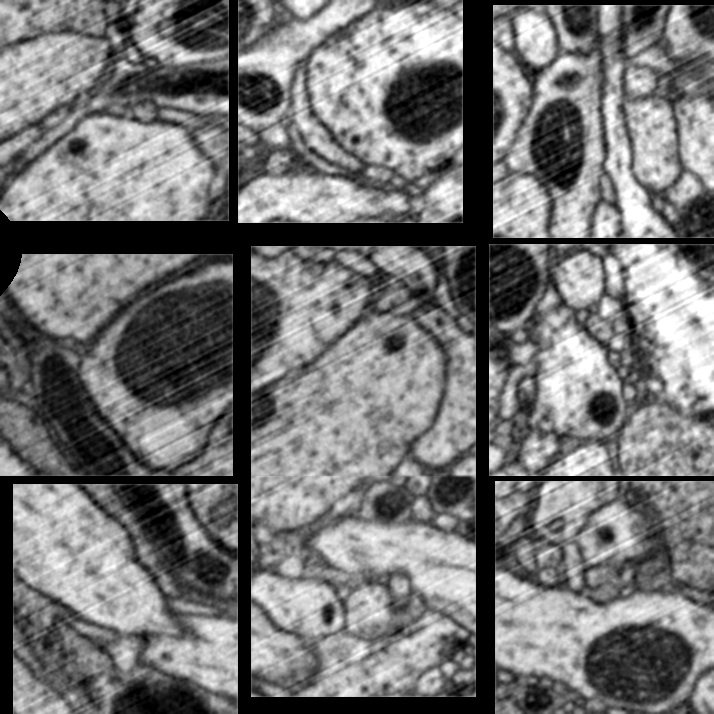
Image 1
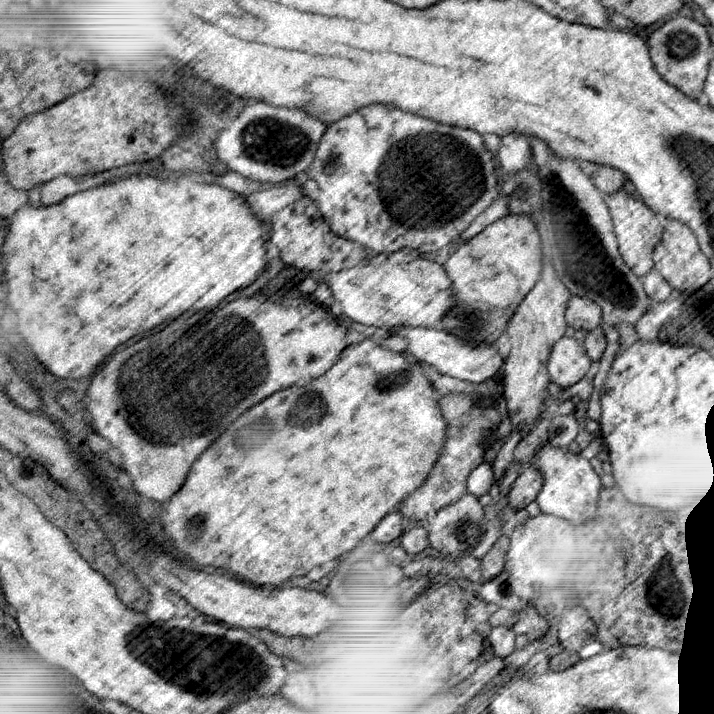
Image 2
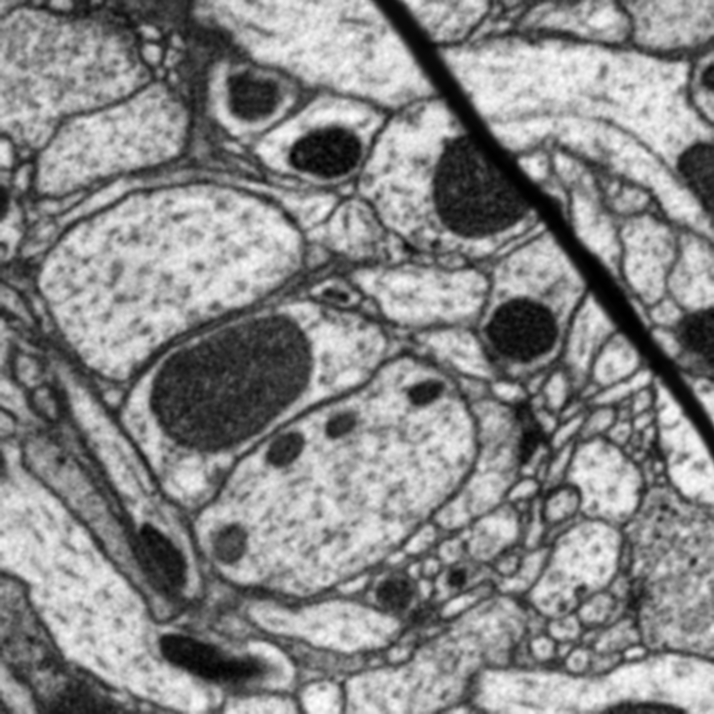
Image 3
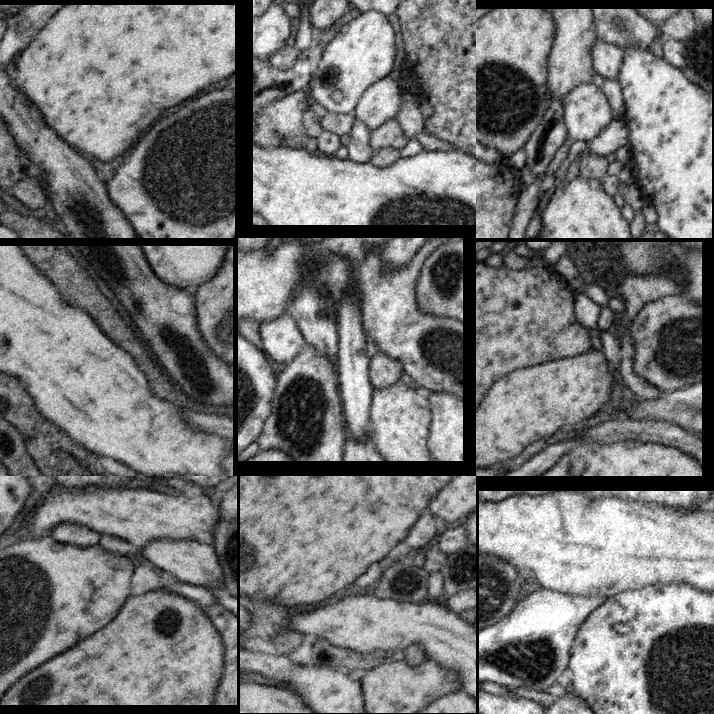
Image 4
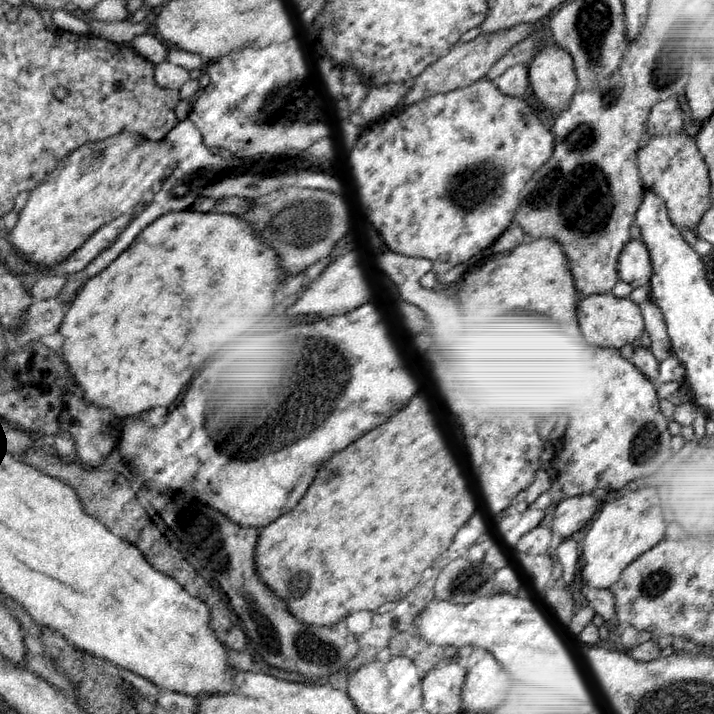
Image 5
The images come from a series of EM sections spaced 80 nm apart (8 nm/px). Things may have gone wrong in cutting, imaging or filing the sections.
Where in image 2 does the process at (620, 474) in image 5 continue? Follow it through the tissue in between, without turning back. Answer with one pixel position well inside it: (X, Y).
(572, 489)

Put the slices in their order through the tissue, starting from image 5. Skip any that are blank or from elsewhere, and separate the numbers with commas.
5, 1, 4, 3, 2

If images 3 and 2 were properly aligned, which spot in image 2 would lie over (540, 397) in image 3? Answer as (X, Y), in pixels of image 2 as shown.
(485, 389)

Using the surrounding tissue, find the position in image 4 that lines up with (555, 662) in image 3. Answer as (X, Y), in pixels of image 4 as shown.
(348, 159)

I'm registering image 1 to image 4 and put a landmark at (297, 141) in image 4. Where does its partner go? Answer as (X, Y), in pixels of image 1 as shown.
(524, 573)

